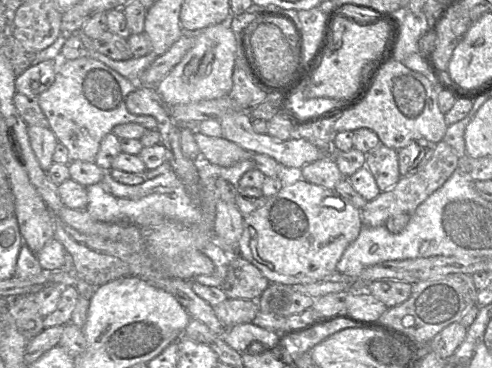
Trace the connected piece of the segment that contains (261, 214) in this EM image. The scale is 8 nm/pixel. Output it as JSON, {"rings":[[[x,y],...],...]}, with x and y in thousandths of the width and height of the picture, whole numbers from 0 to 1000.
{"rings":[[[600,473],[581,484],[561,530],[541,538],[522,571],[496,587],[482,690],[520,723],[549,769],[630,772],[685,736],[685,715],[705,671],[726,649],[736,617],[734,571],[679,516],[628,497]]]}

